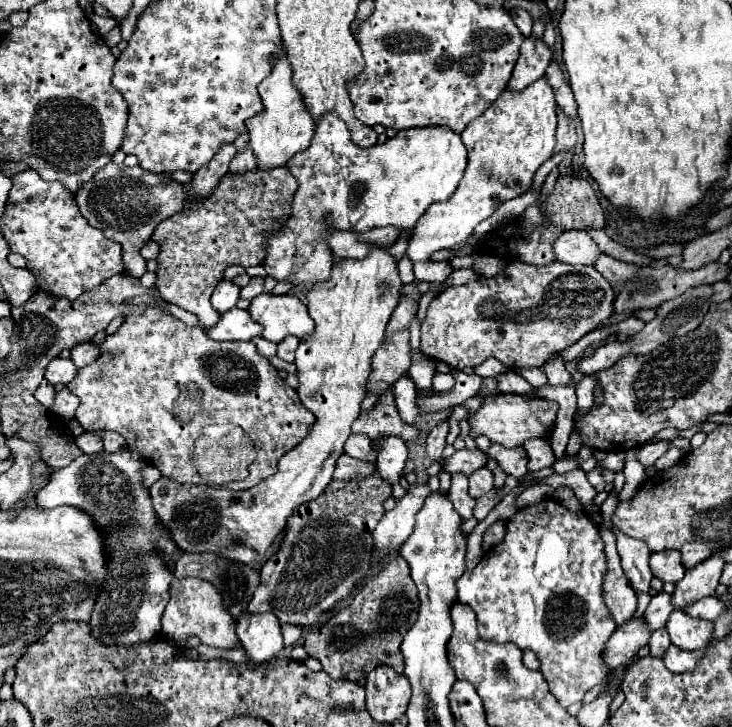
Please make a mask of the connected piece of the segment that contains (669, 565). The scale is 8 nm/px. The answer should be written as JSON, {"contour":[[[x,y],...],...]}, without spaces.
{"contour":[[[674,549],[662,551],[662,553],[652,553],[650,569],[652,569],[654,577],[658,577],[662,581],[670,581],[670,583],[678,583],[686,573],[686,567],[680,561],[680,553]]]}

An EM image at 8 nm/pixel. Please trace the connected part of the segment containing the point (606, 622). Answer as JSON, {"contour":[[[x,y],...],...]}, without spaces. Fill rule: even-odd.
{"contour":[[[548,499],[548,505],[552,505],[552,511],[548,511],[546,501],[518,509],[514,517],[506,521],[506,535],[502,543],[498,543],[490,555],[484,555],[472,571],[466,571],[456,581],[456,587],[458,603],[468,605],[478,617],[480,639],[498,645],[514,643],[522,651],[534,651],[542,663],[540,671],[550,685],[550,693],[562,707],[568,707],[582,701],[590,687],[608,677],[600,655],[614,633],[616,623],[610,619],[600,595],[602,577],[606,573],[606,555],[598,525],[594,525],[584,511],[574,513],[556,499]]]}

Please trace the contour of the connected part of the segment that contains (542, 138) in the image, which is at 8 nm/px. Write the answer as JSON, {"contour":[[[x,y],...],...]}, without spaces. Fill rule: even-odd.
{"contour":[[[546,75],[522,91],[504,89],[488,111],[462,131],[462,143],[468,149],[466,173],[454,195],[448,201],[432,203],[410,229],[406,257],[412,263],[428,261],[434,251],[452,249],[466,241],[476,225],[490,217],[498,205],[526,193],[536,169],[552,157],[556,123],[556,99]]]}

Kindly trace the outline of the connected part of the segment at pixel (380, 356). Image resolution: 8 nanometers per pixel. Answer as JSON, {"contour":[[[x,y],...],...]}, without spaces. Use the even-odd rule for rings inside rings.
{"contour":[[[402,297],[398,307],[394,309],[388,325],[386,325],[386,335],[382,345],[376,349],[374,357],[372,357],[372,371],[370,377],[366,381],[366,391],[368,393],[376,393],[382,395],[386,389],[392,387],[394,381],[398,381],[402,375],[408,375],[408,369],[412,365],[412,347],[410,347],[410,335],[408,335],[408,323],[410,319],[416,315],[416,301],[410,297]]]}

